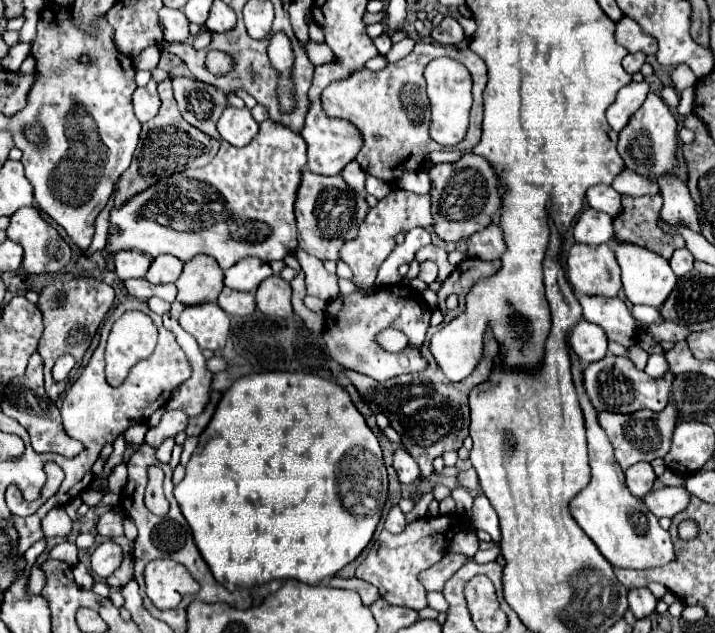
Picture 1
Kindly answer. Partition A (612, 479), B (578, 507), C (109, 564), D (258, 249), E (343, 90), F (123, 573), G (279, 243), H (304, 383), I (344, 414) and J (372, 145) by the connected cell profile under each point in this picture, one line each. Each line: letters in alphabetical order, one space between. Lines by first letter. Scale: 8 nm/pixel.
A B
C
D G
E J
F
H I

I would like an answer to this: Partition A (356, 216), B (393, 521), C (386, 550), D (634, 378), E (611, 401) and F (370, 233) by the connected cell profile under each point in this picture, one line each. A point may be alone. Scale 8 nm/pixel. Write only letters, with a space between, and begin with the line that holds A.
A
B
C
D E
F

